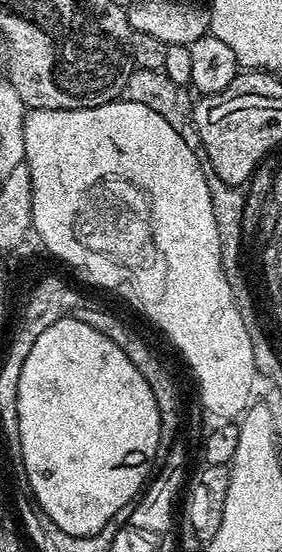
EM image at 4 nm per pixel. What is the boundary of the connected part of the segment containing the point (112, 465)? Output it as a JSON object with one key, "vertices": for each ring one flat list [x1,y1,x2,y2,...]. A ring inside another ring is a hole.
{"vertices":[[74,315,53,322,53,326,33,342,33,350,29,350,25,366,21,366,17,414,17,451,23,455,23,472,31,487,30,495,43,514,65,530,65,534,97,534,109,518,120,515,128,507,126,504,131,499,132,503,144,491,153,472,159,438,155,395,149,390,149,382,145,382,116,342,85,322,76,320]]}

